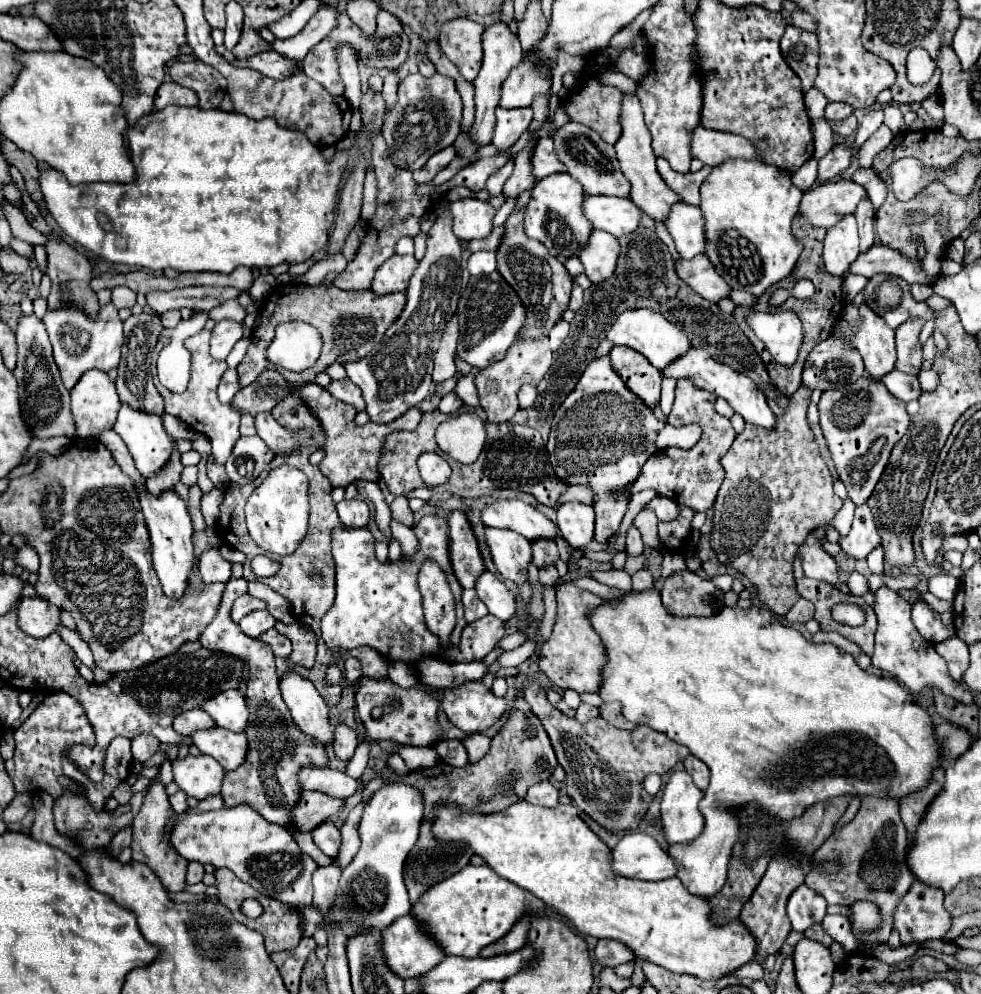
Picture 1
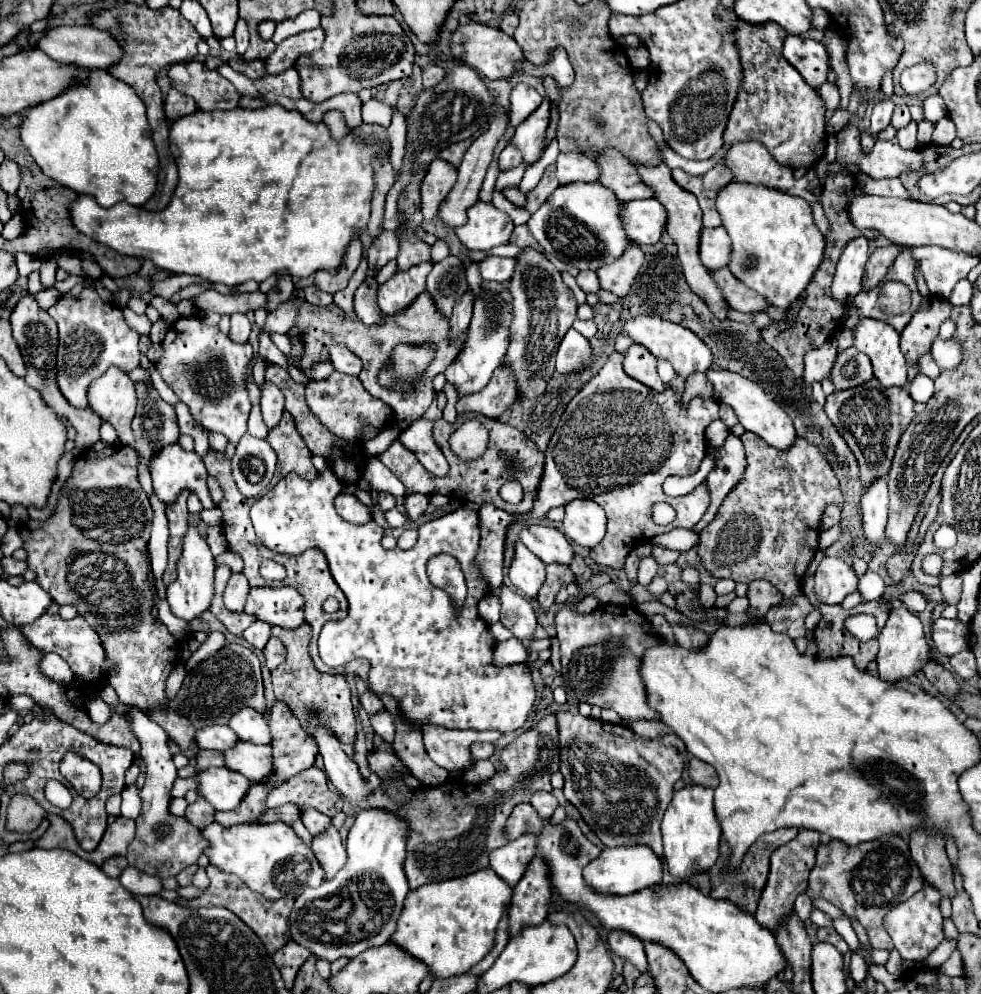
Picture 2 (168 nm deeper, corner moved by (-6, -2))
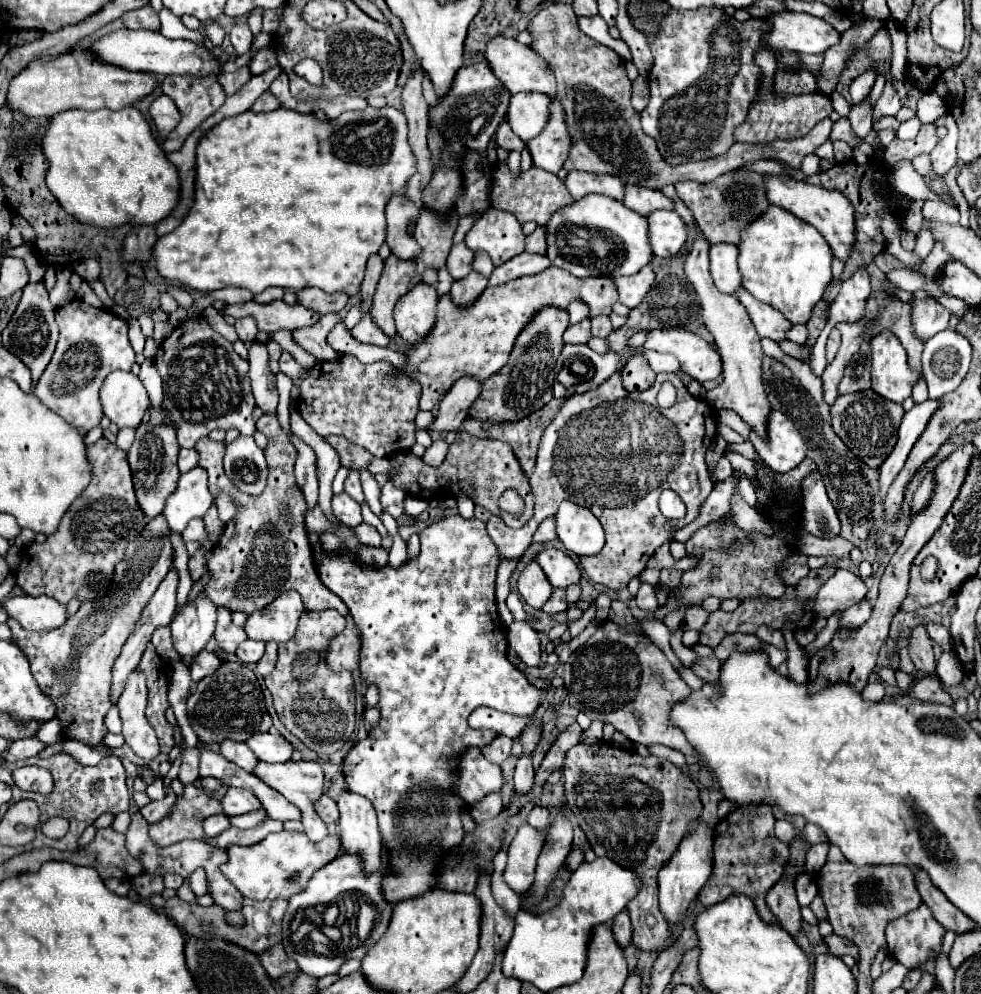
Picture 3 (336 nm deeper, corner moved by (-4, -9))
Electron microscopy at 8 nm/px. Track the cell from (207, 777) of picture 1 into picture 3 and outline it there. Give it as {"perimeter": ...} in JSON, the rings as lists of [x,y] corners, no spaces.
{"perimeter":[[[231,787],[227,791],[227,795],[221,799],[221,805],[223,805],[223,813],[225,815],[243,815],[243,813],[251,813],[251,811],[263,809],[259,799],[251,791],[235,789],[235,787]]]}

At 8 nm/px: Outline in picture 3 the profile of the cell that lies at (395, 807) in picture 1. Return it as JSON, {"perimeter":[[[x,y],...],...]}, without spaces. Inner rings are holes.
{"perimeter":[[[341,855],[339,859],[327,863],[327,867],[319,869],[319,871],[311,877],[311,881],[307,883],[307,887],[305,887],[301,893],[297,893],[297,895],[293,895],[293,897],[289,899],[289,907],[287,907],[287,911],[285,911],[285,915],[283,915],[283,921],[281,921],[281,927],[283,927],[283,947],[285,947],[287,955],[289,955],[293,961],[297,961],[297,965],[299,965],[299,969],[301,969],[303,973],[313,975],[313,977],[325,977],[325,975],[329,975],[329,973],[337,973],[339,967],[341,967],[349,957],[363,959],[363,955],[367,953],[365,947],[373,945],[375,941],[379,941],[379,939],[383,937],[383,933],[387,931],[389,919],[391,919],[391,907],[393,907],[393,905],[387,903],[387,901],[383,899],[383,895],[381,895],[381,881],[383,881],[383,877],[385,877],[383,869],[381,869],[381,871],[375,871],[375,873],[371,873],[371,875],[367,875],[367,873],[363,871],[363,865],[359,863],[359,855]],[[361,903],[369,903],[369,905],[373,905],[373,907],[377,909],[377,917],[375,917],[375,921],[373,921],[373,929],[371,929],[371,933],[369,933],[369,937],[367,937],[365,941],[359,941],[357,935],[355,935],[357,913],[359,913],[359,905],[361,905]],[[329,907],[337,907],[337,921],[335,921],[333,927],[341,931],[341,939],[331,939],[335,945],[329,945],[329,939],[323,939],[329,949],[313,949],[317,943],[313,941],[311,933],[313,933],[313,931],[315,931],[315,933],[321,933],[321,927],[325,925],[325,921],[321,921],[321,919],[317,917],[317,913],[319,913],[319,911],[325,913]]]}

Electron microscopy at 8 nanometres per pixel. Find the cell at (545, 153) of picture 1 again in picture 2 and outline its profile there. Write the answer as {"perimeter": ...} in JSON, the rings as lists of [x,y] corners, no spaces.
{"perimeter":[[[559,152],[555,166],[559,184],[569,184],[577,180],[595,182],[599,178],[599,168],[595,166],[595,162],[581,152]]]}

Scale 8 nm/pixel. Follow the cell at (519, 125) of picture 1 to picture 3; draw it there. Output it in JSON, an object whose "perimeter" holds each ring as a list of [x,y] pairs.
{"perimeter":[[[559,101],[551,103],[549,123],[545,125],[541,135],[527,141],[527,149],[531,151],[535,167],[541,167],[549,173],[557,173],[563,167],[571,149],[571,137]]]}

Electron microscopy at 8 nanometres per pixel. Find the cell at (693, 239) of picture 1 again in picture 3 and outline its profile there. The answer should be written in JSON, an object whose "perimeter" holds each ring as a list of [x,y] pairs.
{"perimeter":[[[721,243],[721,245],[711,245],[709,257],[711,257],[711,275],[715,279],[715,285],[721,293],[731,293],[739,291],[743,287],[741,283],[741,273],[737,269],[737,245],[731,243]]]}

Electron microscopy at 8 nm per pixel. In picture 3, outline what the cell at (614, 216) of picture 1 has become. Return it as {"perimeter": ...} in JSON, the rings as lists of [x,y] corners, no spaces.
{"perimeter":[[[653,211],[647,221],[651,247],[657,257],[673,257],[685,247],[689,239],[687,225],[675,211]]]}

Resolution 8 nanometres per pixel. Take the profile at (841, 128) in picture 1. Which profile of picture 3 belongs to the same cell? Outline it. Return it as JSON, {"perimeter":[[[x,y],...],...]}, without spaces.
{"perimeter":[[[867,67],[867,71],[861,73],[861,75],[851,83],[849,91],[851,91],[853,103],[861,103],[861,101],[863,101],[863,97],[871,91],[875,79],[877,79],[877,67]]]}

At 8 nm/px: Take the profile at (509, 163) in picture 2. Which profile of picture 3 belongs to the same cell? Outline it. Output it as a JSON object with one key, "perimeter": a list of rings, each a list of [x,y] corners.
{"perimeter":[[[503,119],[503,123],[499,125],[499,129],[497,129],[497,133],[495,133],[495,139],[497,139],[497,143],[503,147],[503,149],[507,149],[507,151],[521,151],[523,147],[525,147],[525,143],[521,143],[517,137],[515,137],[515,133],[511,131],[511,127],[509,127],[509,123],[507,123],[507,119]]]}

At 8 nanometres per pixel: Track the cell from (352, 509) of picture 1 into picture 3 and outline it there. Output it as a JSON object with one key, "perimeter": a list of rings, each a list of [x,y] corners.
{"perimeter":[[[339,493],[333,495],[333,513],[337,515],[337,519],[349,527],[359,525],[361,519],[361,507],[357,501],[353,501],[347,493]]]}

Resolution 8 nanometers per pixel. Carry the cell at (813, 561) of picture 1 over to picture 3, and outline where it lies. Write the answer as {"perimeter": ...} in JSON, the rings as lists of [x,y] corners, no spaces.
{"perimeter":[[[839,569],[829,581],[819,589],[815,601],[815,615],[827,619],[837,611],[845,611],[847,607],[863,601],[867,597],[867,585],[859,575]]]}

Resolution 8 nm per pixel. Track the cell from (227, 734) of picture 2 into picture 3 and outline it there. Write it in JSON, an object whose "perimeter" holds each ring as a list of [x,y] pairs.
{"perimeter":[[[223,741],[219,745],[219,751],[225,759],[233,761],[235,765],[239,765],[241,769],[245,769],[247,773],[255,771],[255,763],[259,763],[257,755],[245,745],[245,743],[237,743],[237,741]]]}

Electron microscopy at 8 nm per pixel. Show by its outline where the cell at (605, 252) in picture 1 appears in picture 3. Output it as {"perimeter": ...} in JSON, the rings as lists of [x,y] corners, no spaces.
{"perimeter":[[[651,265],[643,267],[639,273],[635,273],[631,277],[615,279],[617,289],[619,289],[619,301],[631,309],[637,307],[643,301],[643,297],[647,295],[647,291],[651,289],[653,281],[655,281],[655,273],[653,273]]]}

